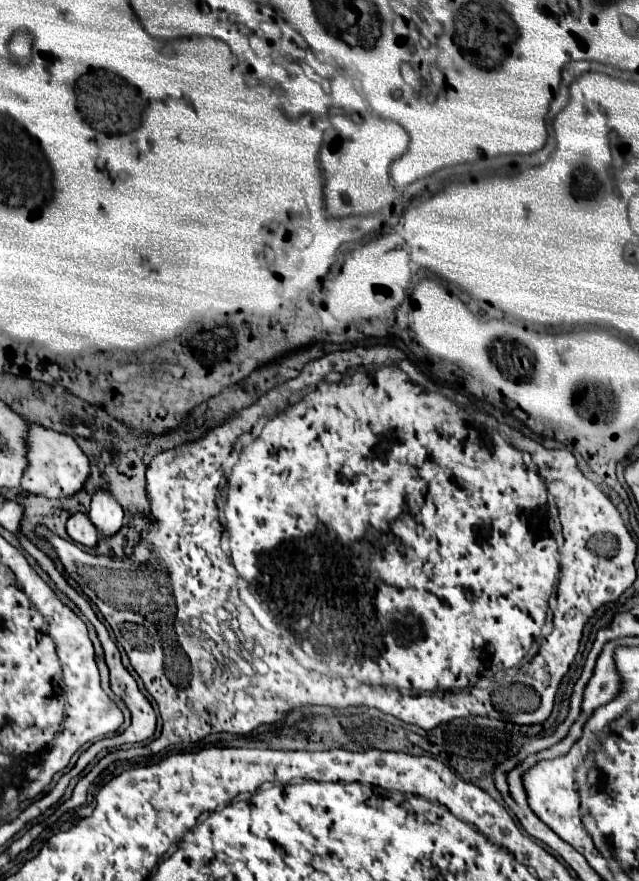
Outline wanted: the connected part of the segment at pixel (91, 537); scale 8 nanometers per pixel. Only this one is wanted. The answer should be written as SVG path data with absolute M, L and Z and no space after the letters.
M84 513L72 515L66 523L66 531L72 541L76 541L84 547L96 547L96 543L98 543L98 531Z

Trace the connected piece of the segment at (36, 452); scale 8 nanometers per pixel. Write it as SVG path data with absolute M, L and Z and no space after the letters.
M30 425L28 431L28 471L24 473L22 479L22 489L32 495L42 495L46 499L64 499L64 497L74 497L86 483L90 475L90 461L88 457L80 451L80 447L74 443L72 437L48 431L40 425Z

